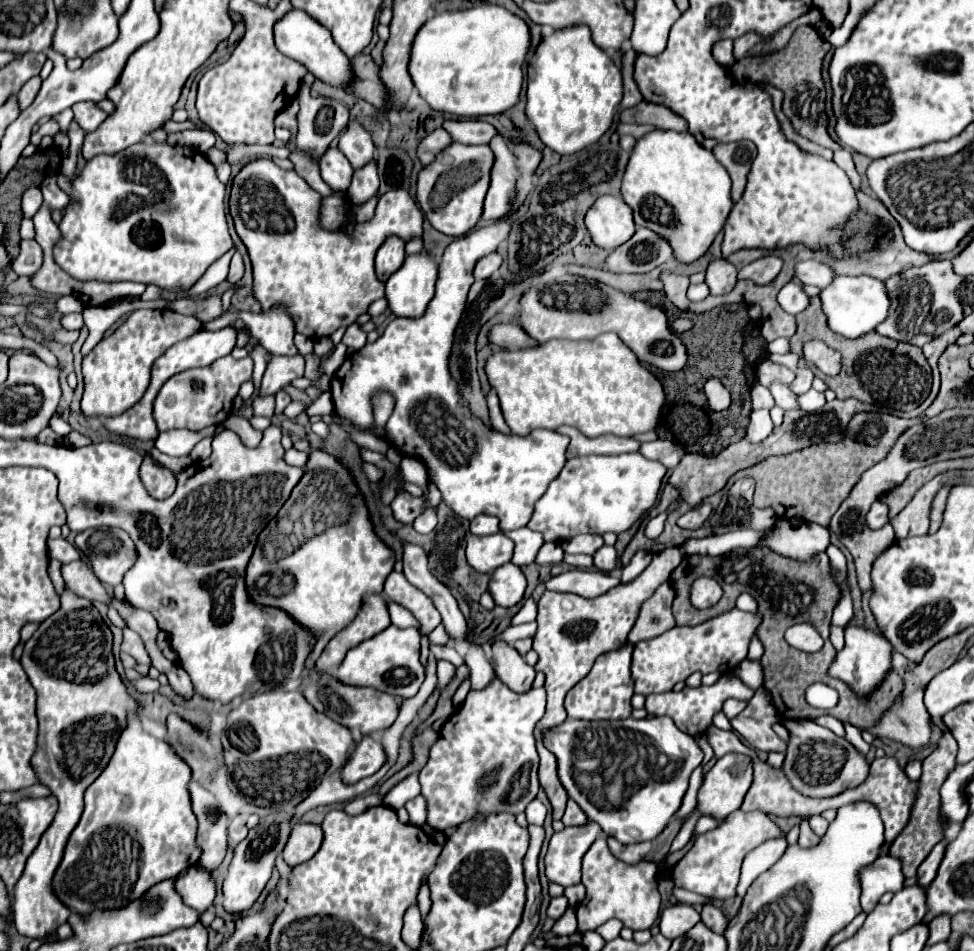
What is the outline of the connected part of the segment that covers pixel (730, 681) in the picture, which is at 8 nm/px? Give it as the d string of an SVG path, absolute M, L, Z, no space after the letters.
M722 676L714 686L700 686L700 688L684 688L680 692L664 692L664 694L652 694L646 696L646 710L652 716L670 716L674 720L674 724L692 734L704 734L708 730L708 726L712 724L712 716L722 708L726 698L738 698L748 702L754 696L754 690L748 688L746 684L742 684L738 678L730 678L730 676Z

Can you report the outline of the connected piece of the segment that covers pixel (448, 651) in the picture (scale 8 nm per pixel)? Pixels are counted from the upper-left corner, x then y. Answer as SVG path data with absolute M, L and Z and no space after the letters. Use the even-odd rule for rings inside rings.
M430 645L431 653L437 660L445 659L450 661L454 666L458 667L465 663L462 656L452 646ZM436 646L440 646L440 654L436 654Z

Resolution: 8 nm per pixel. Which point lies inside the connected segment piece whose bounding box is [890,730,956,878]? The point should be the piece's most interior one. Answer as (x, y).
(926, 827)

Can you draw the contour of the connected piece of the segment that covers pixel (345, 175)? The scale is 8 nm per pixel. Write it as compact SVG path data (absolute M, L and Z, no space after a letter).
M328 148L318 160L320 174L326 184L330 184L334 190L346 190L350 186L350 178L354 168L348 164L348 158L338 148Z

